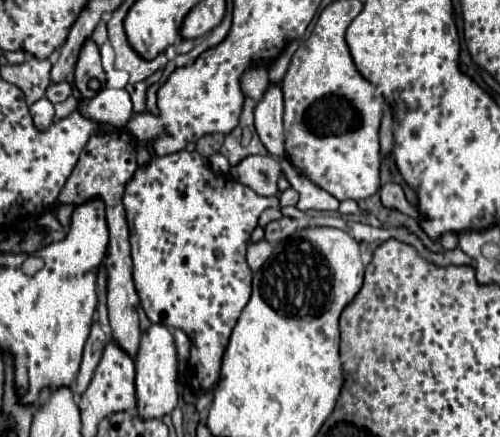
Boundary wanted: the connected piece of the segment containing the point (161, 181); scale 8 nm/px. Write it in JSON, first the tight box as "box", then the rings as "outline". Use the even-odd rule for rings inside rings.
{"box":[122,150,278,392],"outline":[[[182,150],[168,156],[152,156],[146,166],[138,166],[136,174],[126,184],[122,202],[130,226],[134,284],[140,304],[150,322],[180,328],[188,334],[192,342],[188,368],[190,384],[196,392],[206,392],[218,382],[222,354],[228,346],[232,328],[250,300],[252,270],[246,264],[250,234],[266,208],[278,208],[278,198],[260,196],[234,176],[214,172],[198,152]]]}

